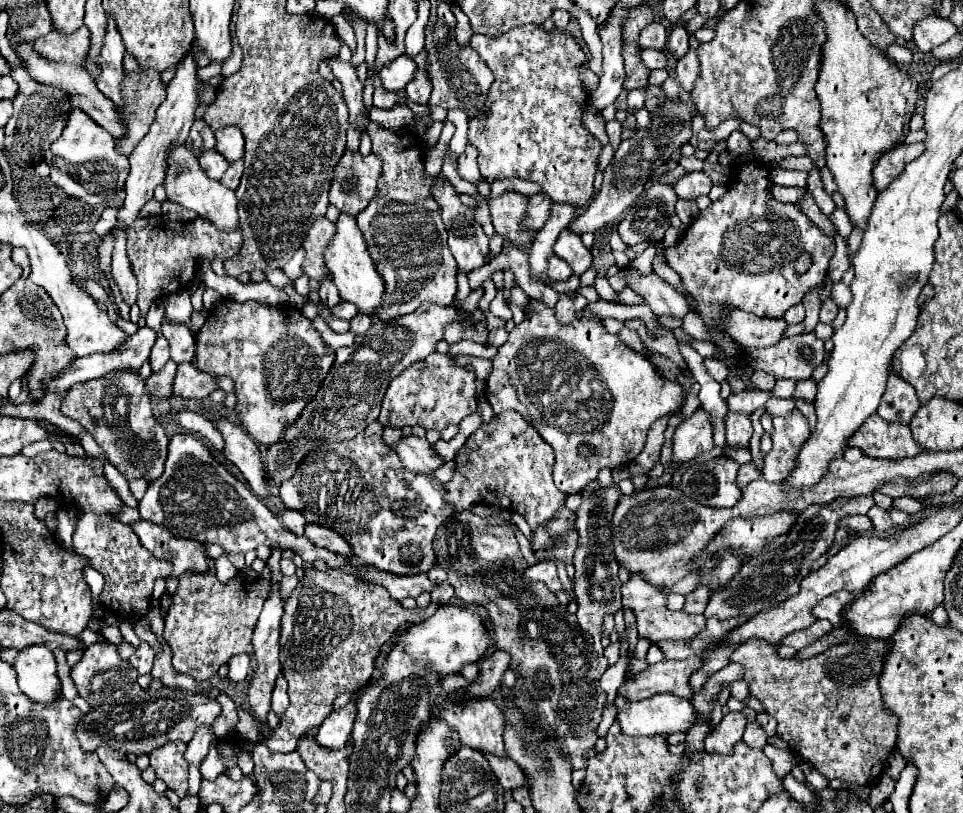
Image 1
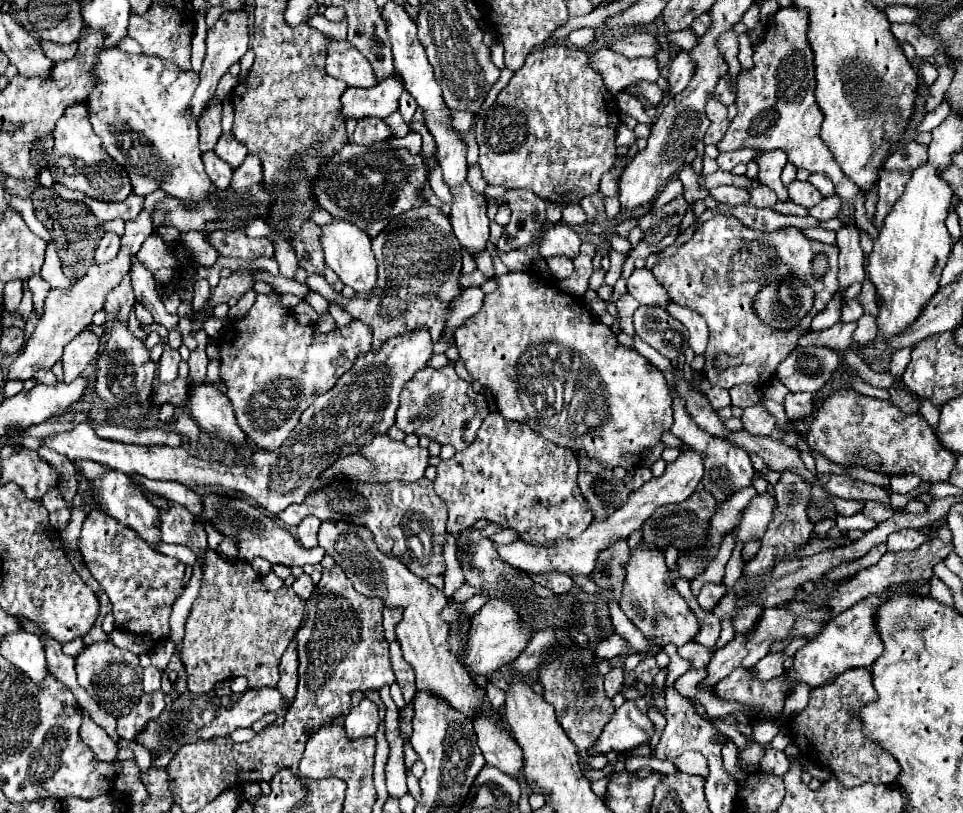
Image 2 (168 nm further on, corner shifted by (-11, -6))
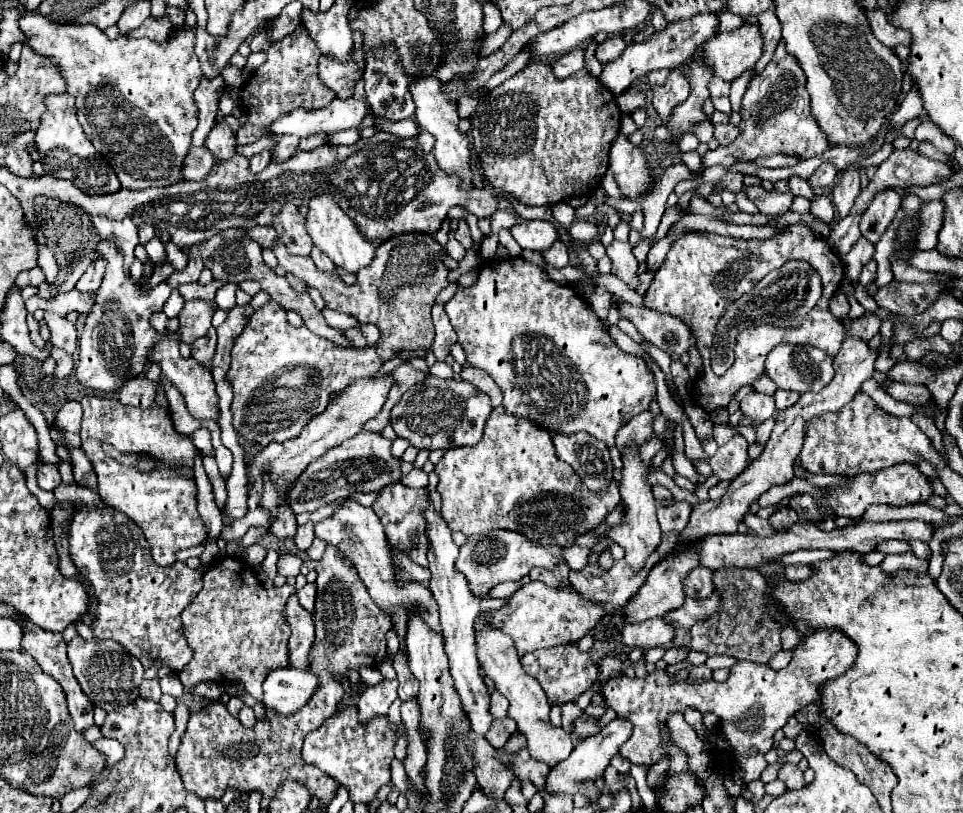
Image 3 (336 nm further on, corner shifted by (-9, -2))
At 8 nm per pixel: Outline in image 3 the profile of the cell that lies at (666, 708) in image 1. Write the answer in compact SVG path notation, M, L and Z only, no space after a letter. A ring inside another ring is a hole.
M614 718L602 732L586 738L586 740L580 740L576 744L576 748L572 750L570 758L558 762L552 772L548 774L546 778L546 792L550 794L576 794L576 784L578 782L584 782L584 780L598 780L602 778L606 766L610 764L612 756L618 754L622 742L626 742L626 738L630 738L630 722L622 722L620 718Z

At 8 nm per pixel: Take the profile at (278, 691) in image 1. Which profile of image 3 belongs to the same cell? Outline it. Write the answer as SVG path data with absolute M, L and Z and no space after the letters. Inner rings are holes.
M292 594L284 606L284 618L286 624L290 626L290 640L288 640L288 650L290 650L290 666L306 670L308 668L308 656L314 644L314 620L312 614L302 610L298 604L296 594Z

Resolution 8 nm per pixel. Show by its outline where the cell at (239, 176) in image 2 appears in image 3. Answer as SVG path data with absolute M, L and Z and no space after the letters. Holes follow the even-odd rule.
M264 150L264 152L260 152L260 154L256 154L256 156L250 158L250 170L262 172L270 164L270 160L272 160L272 152Z

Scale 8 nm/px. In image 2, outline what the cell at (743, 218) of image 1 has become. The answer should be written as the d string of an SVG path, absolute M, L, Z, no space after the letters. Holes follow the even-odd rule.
M714 214L702 228L698 228L686 244L678 248L678 252L670 258L662 258L654 264L652 272L658 282L666 286L672 300L680 306L692 308L700 312L710 328L710 340L706 348L706 364L704 376L712 382L712 386L732 388L736 384L754 384L764 386L772 380L776 366L782 358L786 358L796 346L796 338L810 328L810 320L814 314L822 312L826 304L832 300L838 290L836 274L838 274L838 246L822 244L804 236L800 228L784 226L774 232L762 232L750 226L744 226L736 216ZM824 252L830 256L830 270L824 278L814 280L810 274L810 260L814 254ZM760 274L760 282L756 286L754 276ZM796 274L804 284L814 290L814 306L812 310L798 322L796 328L790 330L772 330L766 322L762 322L754 310L754 300L758 290L764 284L780 282L784 276ZM718 354L742 356L744 362L738 366L728 366L718 370L714 366L714 358Z

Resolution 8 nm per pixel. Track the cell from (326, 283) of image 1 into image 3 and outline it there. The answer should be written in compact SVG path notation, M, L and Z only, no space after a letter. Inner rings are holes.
M316 246L312 248L312 252L310 252L310 258L314 260L314 264L316 264L316 268L318 270L322 270L322 272L336 272L336 266L334 266L334 262L322 252L322 250L318 250Z

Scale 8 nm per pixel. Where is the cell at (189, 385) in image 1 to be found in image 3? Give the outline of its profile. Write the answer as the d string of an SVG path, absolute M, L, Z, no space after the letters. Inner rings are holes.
M142 376L132 378L116 390L116 398L124 406L134 406L134 408L148 408L154 402L156 396L156 382L146 380Z

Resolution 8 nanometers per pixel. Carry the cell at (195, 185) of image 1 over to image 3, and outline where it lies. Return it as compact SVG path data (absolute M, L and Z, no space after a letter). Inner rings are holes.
M20 10L20 30L26 36L26 44L38 54L50 60L50 66L66 80L66 92L76 98L78 122L92 146L108 158L122 188L144 190L152 186L170 186L180 182L182 162L190 150L190 138L198 124L198 106L194 102L194 90L202 78L198 56L194 52L196 34L184 28L166 42L154 42L150 38L116 38L108 40L106 34L92 24L58 24L38 10Z

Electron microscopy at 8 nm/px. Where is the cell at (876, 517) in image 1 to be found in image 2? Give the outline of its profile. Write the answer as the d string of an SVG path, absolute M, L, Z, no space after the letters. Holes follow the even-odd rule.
M906 528L906 530L900 530L900 532L892 532L888 536L888 542L886 542L886 548L888 552L898 552L898 550L916 550L926 538L920 534L920 530L912 530L912 528Z

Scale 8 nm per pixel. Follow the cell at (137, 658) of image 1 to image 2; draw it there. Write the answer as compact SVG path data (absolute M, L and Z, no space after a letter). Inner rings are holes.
M148 666L144 668L144 690L146 692L152 692L152 690L158 690L160 688L160 680L162 680L162 670L158 670L156 666Z

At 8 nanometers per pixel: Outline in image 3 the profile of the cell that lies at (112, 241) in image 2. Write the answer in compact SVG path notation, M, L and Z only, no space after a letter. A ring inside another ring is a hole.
M98 258L96 262L92 262L86 270L86 274L78 280L76 284L76 290L82 292L82 294L98 294L98 288L100 288L100 282L102 282L102 274L104 274L104 262L102 258Z

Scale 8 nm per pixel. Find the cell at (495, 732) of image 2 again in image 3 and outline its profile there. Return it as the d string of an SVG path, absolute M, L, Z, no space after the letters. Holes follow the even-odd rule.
M428 504L424 508L426 514L426 534L428 534L428 562L430 562L430 572L432 572L432 580L430 580L430 592L440 608L440 626L442 626L442 634L446 636L446 652L450 658L450 672L452 678L456 682L456 690L462 698L462 708L466 710L472 728L476 730L476 734L486 734L492 726L492 714L488 712L490 706L490 694L482 682L482 674L480 674L480 666L478 666L478 658L474 654L474 620L478 616L478 612L484 610L492 610L498 602L494 602L494 598L486 598L486 602L478 602L478 598L474 598L466 586L466 578L462 578L462 574L458 574L454 570L454 562L458 558L458 546L452 540L452 530L446 526L444 518L434 510L432 504Z

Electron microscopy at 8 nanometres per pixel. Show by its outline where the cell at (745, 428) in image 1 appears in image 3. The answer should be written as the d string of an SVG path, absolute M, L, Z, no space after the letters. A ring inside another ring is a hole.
M750 392L742 402L740 402L740 410L746 418L750 420L758 420L764 422L766 418L776 416L776 406L774 406L774 398L768 394L760 394L760 392Z

